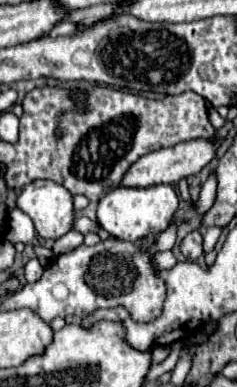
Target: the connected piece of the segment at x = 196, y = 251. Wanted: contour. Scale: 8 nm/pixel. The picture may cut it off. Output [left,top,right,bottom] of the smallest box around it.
[180,231,202,259]

